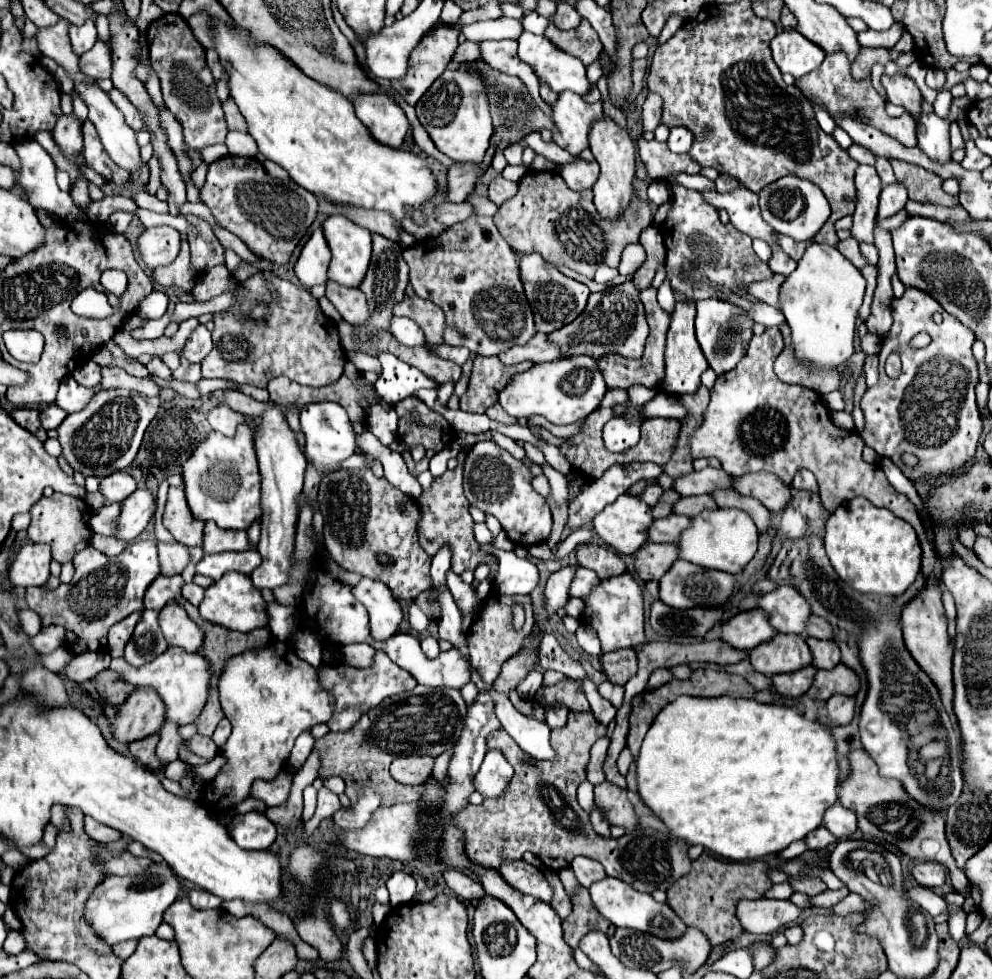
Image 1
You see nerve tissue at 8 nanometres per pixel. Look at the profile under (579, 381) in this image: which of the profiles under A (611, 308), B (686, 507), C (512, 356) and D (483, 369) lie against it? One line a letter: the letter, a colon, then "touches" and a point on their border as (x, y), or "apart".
A: touches (581, 354)
B: apart
C: touches (547, 361)
D: touches (511, 379)

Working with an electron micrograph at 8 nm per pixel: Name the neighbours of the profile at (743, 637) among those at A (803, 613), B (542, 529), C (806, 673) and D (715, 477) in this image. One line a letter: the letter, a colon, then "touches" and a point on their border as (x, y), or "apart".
A: touches (767, 619)
B: apart
C: apart
D: apart

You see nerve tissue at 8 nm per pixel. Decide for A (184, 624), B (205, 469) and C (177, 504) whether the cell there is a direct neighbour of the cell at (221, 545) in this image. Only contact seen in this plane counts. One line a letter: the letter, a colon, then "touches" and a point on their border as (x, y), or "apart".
A: apart
B: touches (224, 528)
C: touches (203, 533)

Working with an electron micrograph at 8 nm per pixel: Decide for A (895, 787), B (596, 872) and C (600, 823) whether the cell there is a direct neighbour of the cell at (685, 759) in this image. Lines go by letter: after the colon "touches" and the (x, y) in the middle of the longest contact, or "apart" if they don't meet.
A: touches (837, 789)
B: apart
C: apart

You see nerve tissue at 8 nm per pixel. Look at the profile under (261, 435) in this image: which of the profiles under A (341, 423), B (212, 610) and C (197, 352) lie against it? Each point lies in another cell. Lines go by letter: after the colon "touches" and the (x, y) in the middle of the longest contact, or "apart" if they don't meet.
A: touches (305, 456)
B: touches (254, 584)
C: apart

